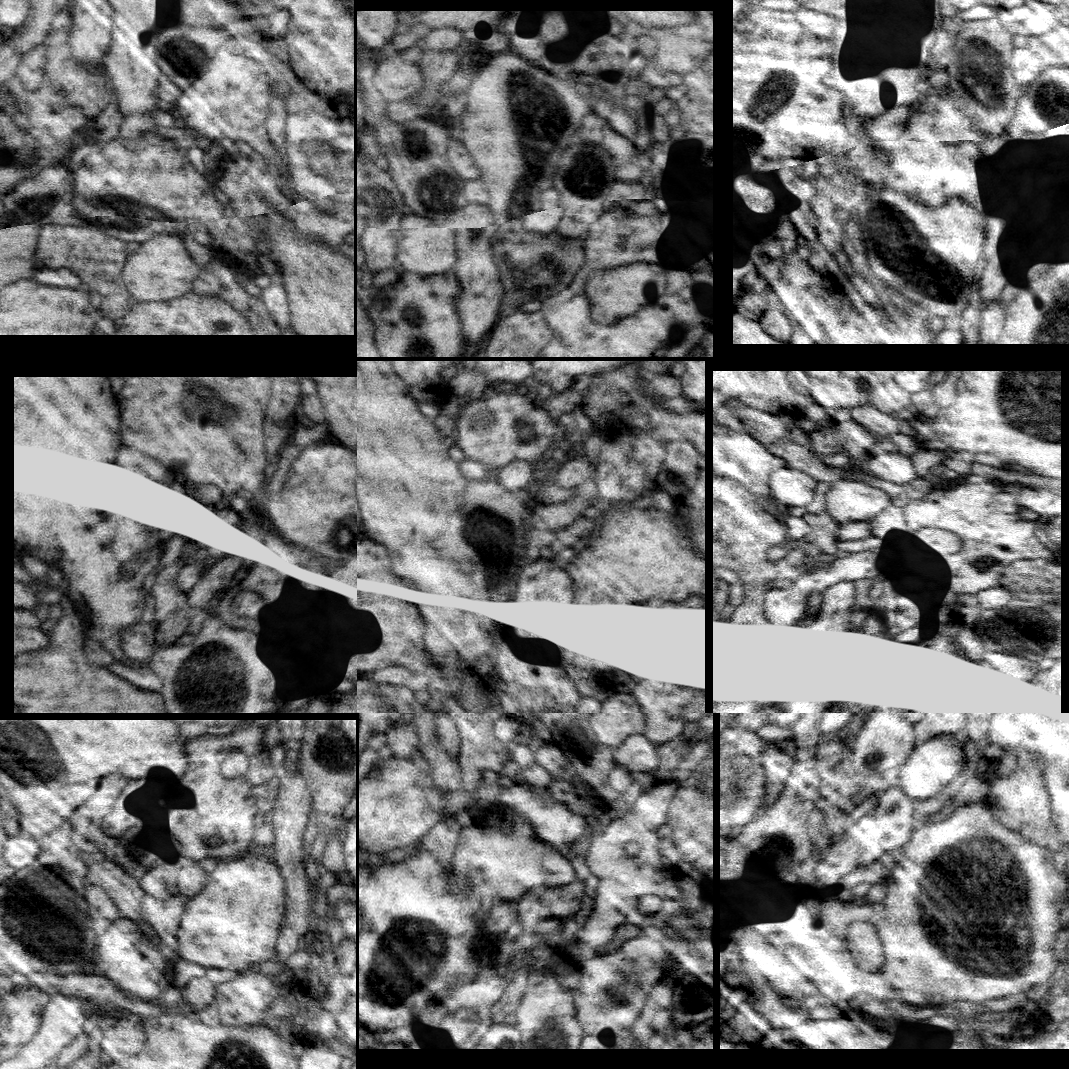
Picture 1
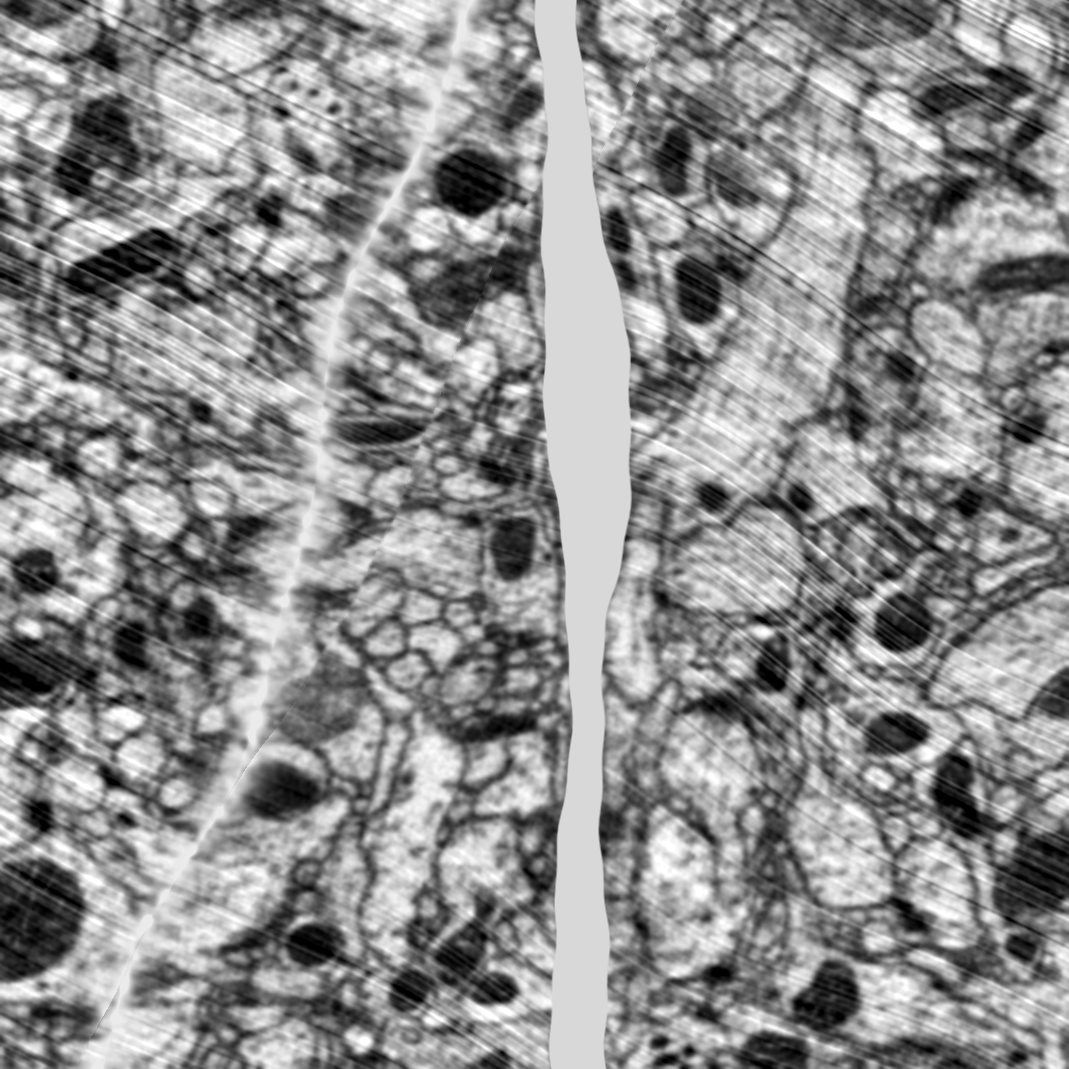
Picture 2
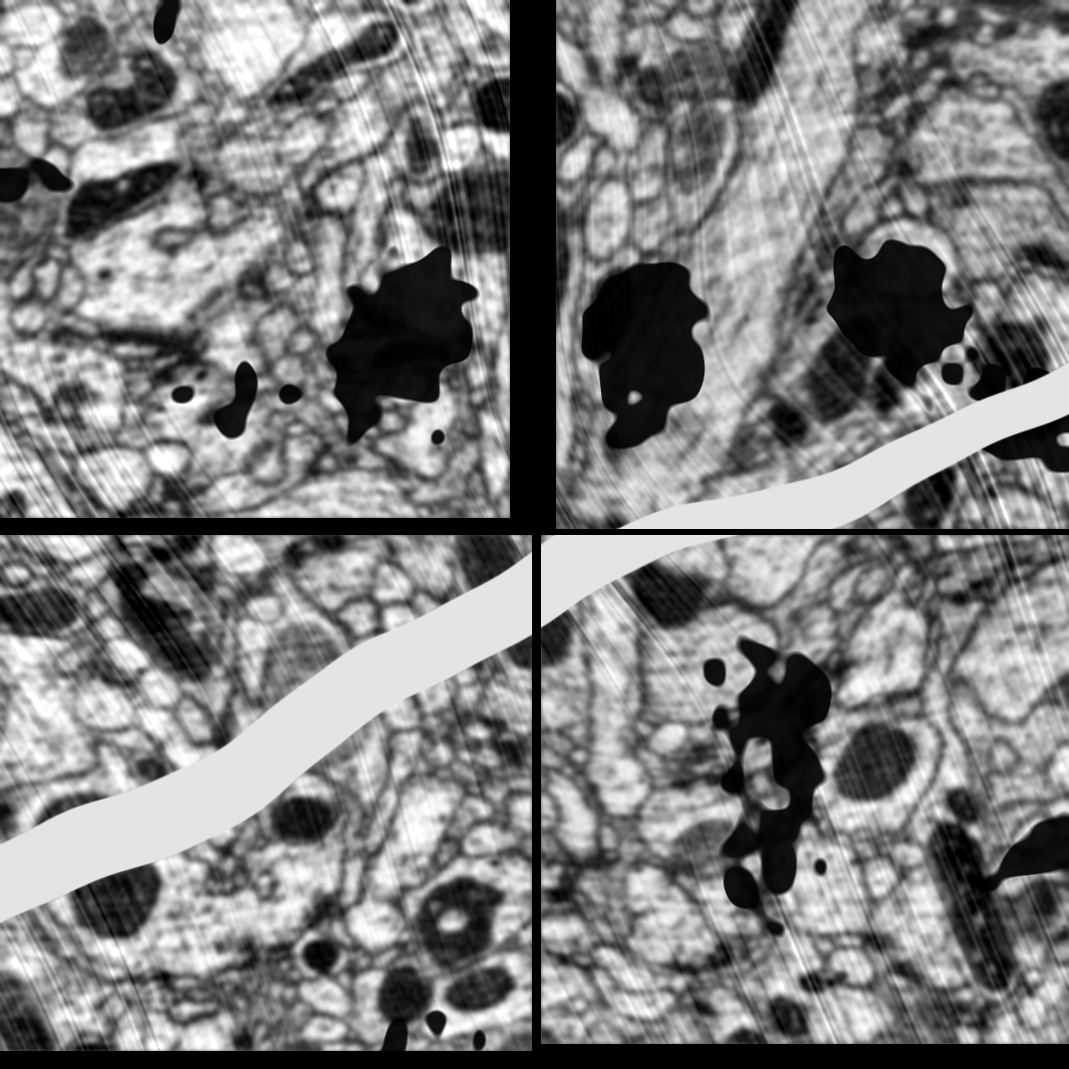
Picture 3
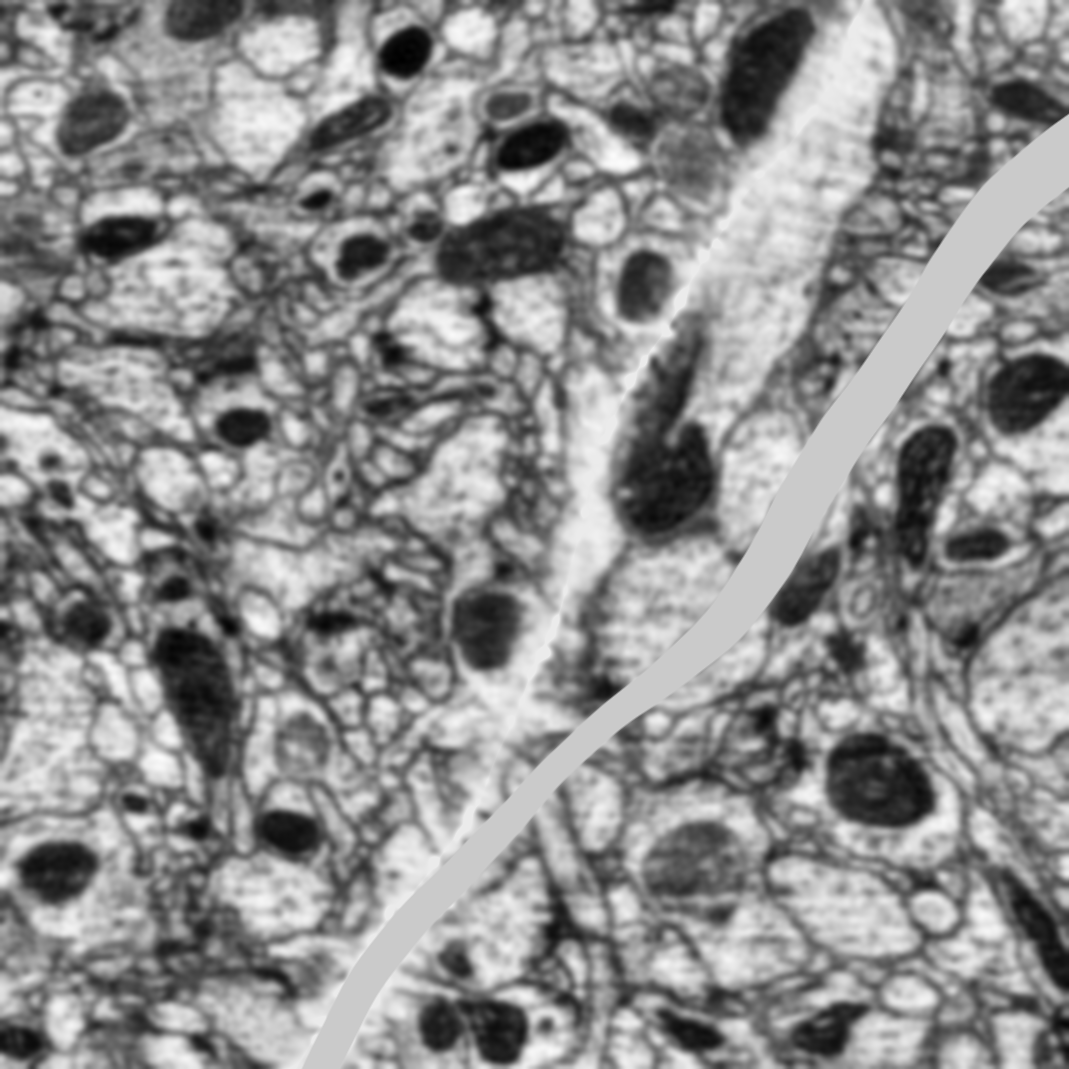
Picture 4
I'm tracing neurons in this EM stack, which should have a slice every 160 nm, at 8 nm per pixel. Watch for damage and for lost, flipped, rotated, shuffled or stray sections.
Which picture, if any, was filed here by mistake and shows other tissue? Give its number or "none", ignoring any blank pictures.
none

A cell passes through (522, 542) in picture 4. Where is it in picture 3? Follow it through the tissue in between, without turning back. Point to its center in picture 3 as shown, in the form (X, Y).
(456, 484)

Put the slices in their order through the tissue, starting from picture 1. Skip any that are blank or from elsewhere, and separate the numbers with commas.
1, 2, 3, 4

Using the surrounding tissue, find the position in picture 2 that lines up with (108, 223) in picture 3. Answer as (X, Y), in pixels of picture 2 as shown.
(107, 281)

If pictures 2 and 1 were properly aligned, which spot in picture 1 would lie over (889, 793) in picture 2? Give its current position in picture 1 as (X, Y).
(198, 852)

